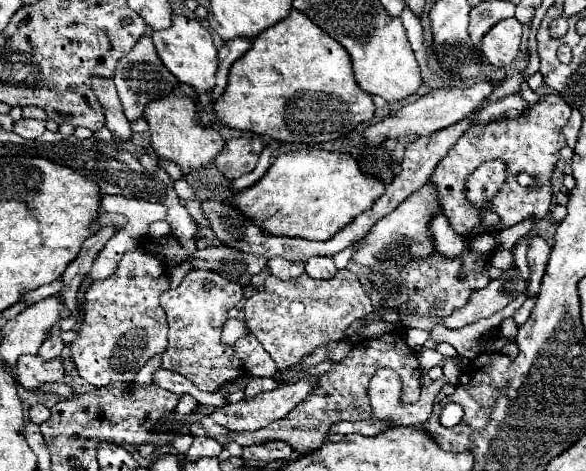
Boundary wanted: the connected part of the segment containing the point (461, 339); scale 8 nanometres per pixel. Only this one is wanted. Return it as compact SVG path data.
M502 311L494 313L492 317L486 317L482 321L476 321L472 325L466 325L462 329L444 329L444 325L436 325L430 331L430 337L434 341L446 341L452 347L456 347L460 357L474 359L482 351L486 351L486 341L492 337L494 331L498 331L498 325L502 321Z

